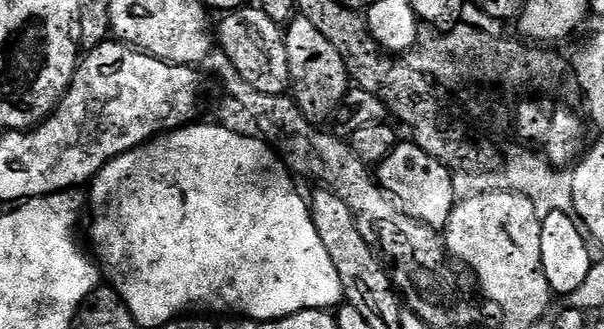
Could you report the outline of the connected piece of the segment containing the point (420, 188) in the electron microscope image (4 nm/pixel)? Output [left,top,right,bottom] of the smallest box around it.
[377,141,456,228]

